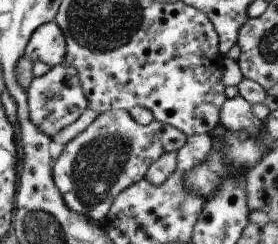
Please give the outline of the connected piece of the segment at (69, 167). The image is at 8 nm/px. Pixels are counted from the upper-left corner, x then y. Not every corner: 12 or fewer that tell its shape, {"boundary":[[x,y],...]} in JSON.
{"boundary":[[127,110],[99,114],[59,148],[67,205],[104,222],[188,135]]}

